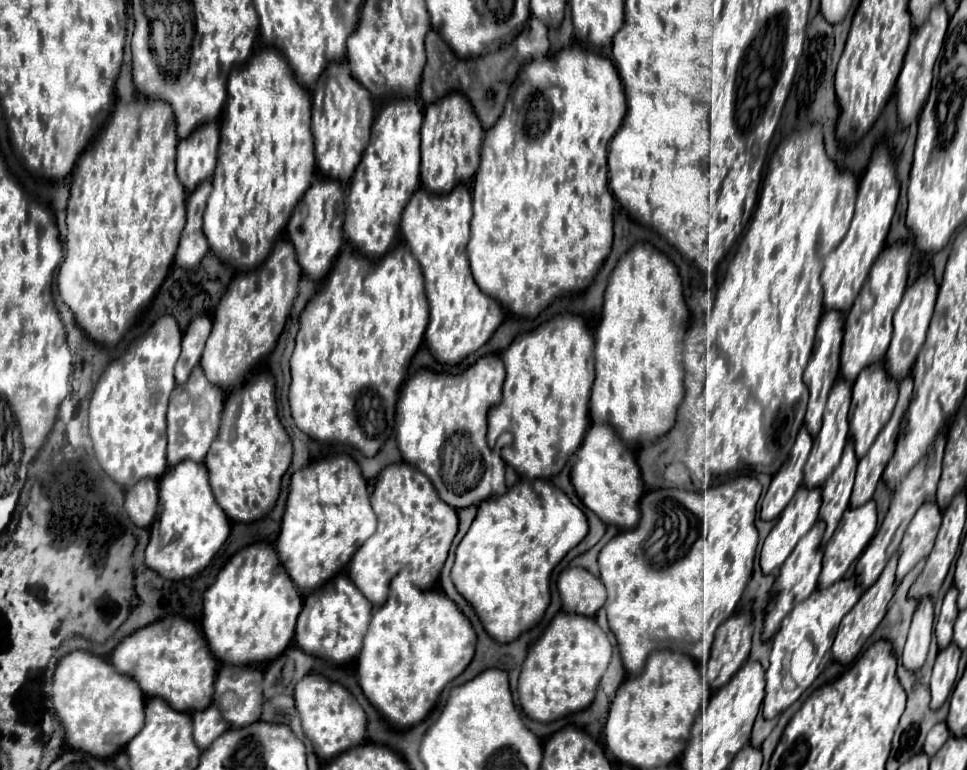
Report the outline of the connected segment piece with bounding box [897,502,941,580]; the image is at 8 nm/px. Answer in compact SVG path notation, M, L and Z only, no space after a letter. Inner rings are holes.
M925 502L915 518L911 520L903 542L901 542L901 556L899 556L899 566L897 566L897 578L901 580L921 558L927 558L937 530L941 526L941 508L935 502Z

